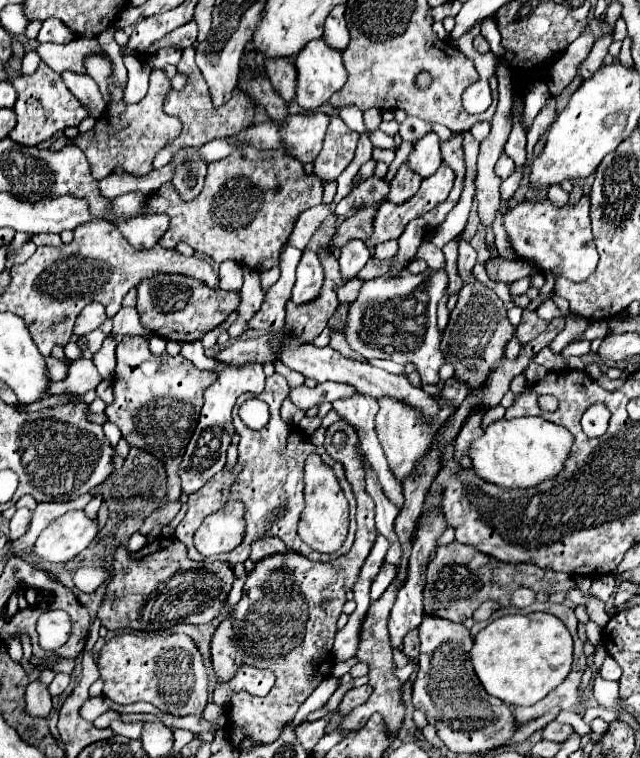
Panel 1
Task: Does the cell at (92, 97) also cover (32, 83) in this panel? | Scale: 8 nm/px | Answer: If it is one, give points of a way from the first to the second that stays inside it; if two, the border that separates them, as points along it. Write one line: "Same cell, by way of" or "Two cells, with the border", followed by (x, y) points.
Two cells, with the border (61, 73), (67, 88), (88, 109), (87, 116)

